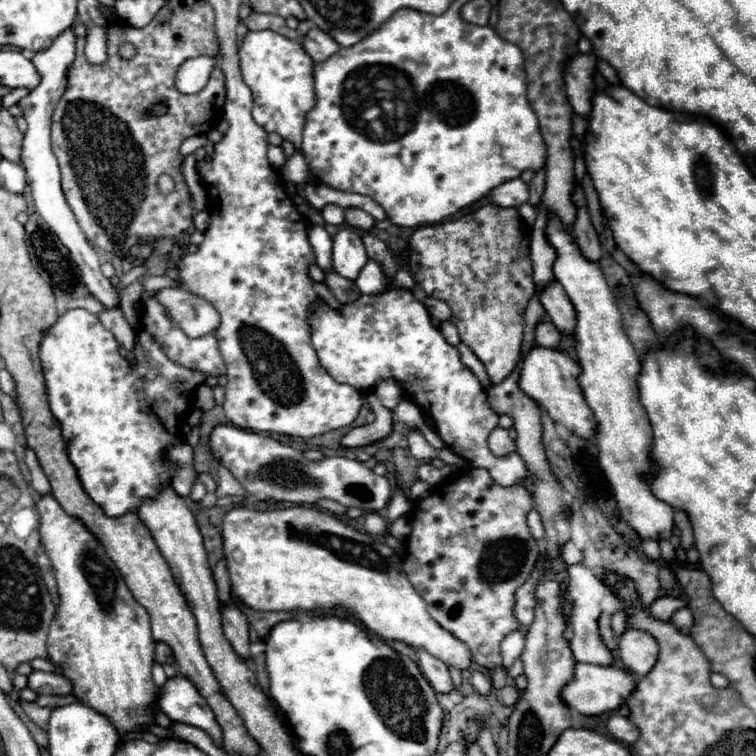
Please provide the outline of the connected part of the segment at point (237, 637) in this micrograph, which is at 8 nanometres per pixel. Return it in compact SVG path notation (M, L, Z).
M225 606L221 608L223 614L223 632L225 638L231 642L233 650L237 656L241 656L243 660L249 660L249 626L247 626L247 618L243 616L241 610L233 608L233 606Z

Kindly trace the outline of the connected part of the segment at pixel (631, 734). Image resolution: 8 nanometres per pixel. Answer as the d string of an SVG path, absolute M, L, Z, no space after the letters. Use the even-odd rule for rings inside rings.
M613 714L607 722L607 730L611 732L613 738L617 738L619 742L625 744L635 744L635 740L639 738L639 730L635 728L635 724L631 724L625 716L621 714Z

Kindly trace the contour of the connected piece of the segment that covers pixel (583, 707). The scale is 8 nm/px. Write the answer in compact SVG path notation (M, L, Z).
M577 662L573 680L567 682L561 690L561 700L571 710L577 710L579 714L599 716L599 714L617 710L623 704L623 700L633 692L633 688L635 688L635 678L629 672L621 670L621 668L615 668L615 666L603 668L603 666L595 666L595 664Z

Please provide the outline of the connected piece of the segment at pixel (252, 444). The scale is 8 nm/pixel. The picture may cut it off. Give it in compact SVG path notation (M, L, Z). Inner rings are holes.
M217 424L211 430L209 446L213 456L241 482L241 486L257 496L259 500L293 502L293 504L315 504L321 498L331 498L345 508L355 506L365 512L377 512L387 506L391 486L385 476L377 476L365 464L343 456L323 458L319 462L307 460L303 452L293 446L281 444L263 434L247 432L237 426Z

